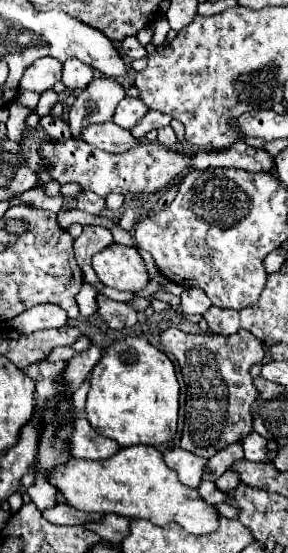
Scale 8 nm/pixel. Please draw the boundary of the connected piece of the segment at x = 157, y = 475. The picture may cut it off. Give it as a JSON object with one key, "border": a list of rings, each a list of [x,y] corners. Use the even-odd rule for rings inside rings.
{"border":[[[131,445],[99,461],[71,457],[65,465],[49,471],[47,481],[57,487],[67,505],[81,511],[117,513],[161,527],[177,523],[191,535],[209,535],[217,527],[215,507],[203,503],[195,489],[183,487],[179,479],[175,479],[175,473],[163,463],[163,455],[151,445]]]}

